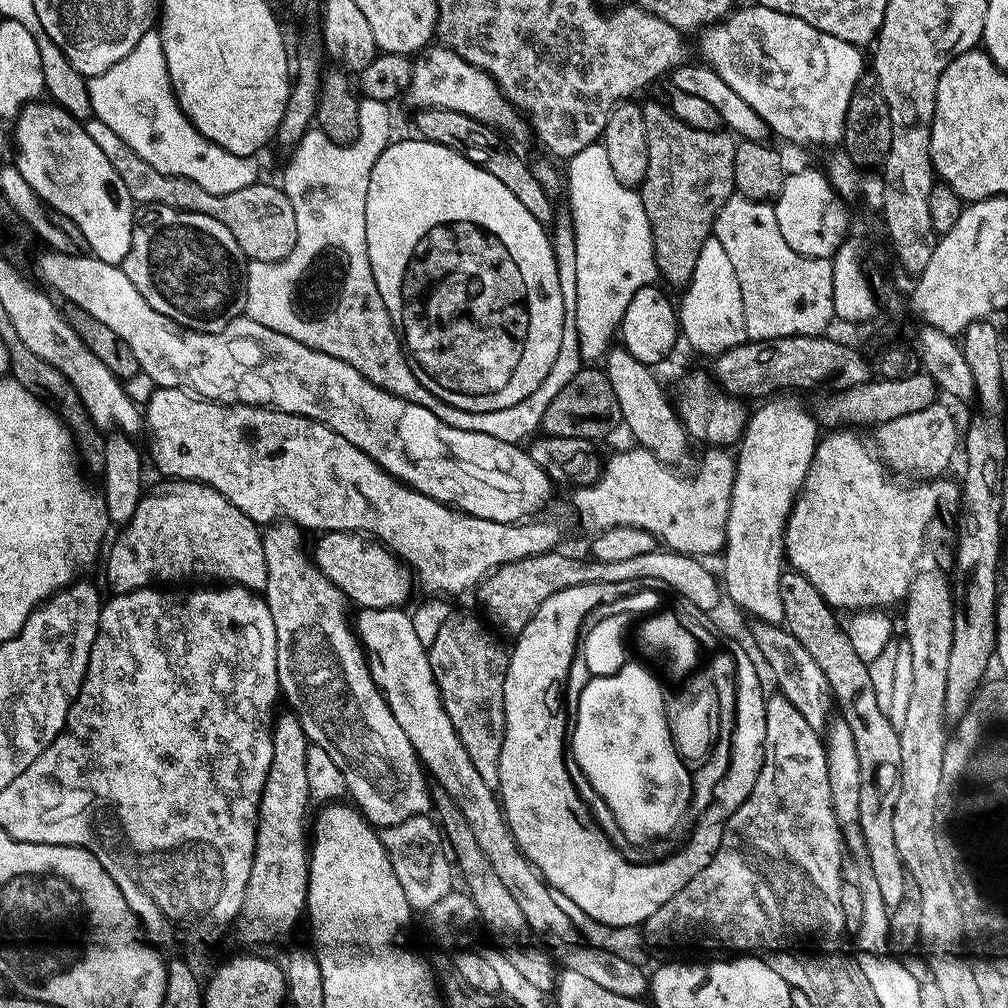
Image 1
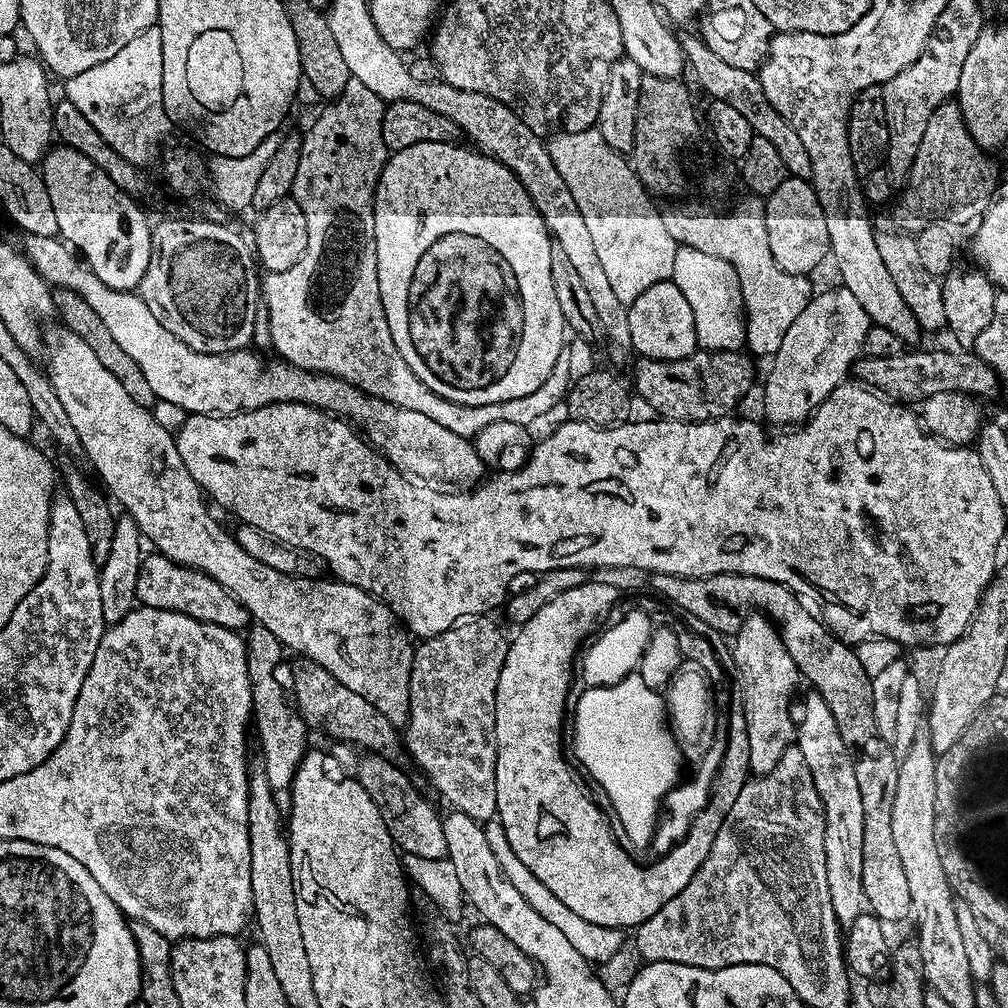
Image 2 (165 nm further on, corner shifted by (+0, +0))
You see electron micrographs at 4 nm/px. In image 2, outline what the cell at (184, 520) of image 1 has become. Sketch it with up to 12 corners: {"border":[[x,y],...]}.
{"border":[[145,555],[136,598],[244,630],[250,617],[214,578]]}

